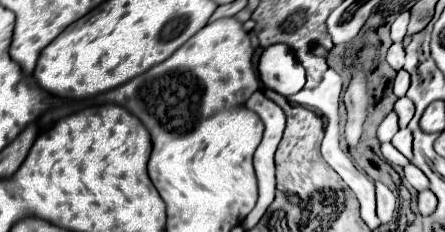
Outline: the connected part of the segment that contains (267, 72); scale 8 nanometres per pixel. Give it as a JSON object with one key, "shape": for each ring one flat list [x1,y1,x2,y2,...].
{"shape":[[283,43,263,49,257,71,263,85,283,97,291,97,305,87,305,69,295,53]]}

